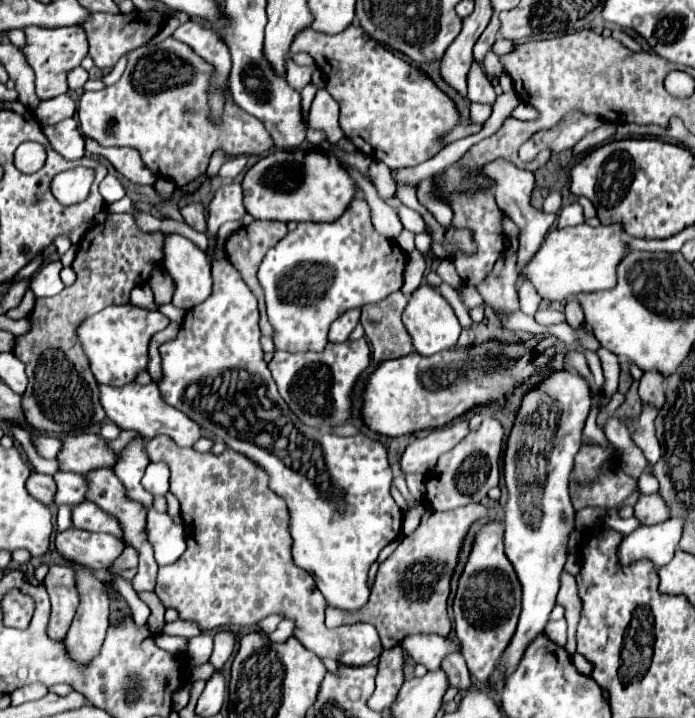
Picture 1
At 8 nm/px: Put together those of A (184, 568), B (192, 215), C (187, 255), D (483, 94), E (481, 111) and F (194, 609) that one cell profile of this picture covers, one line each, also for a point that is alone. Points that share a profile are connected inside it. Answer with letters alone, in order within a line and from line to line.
A F
B
C
D
E

